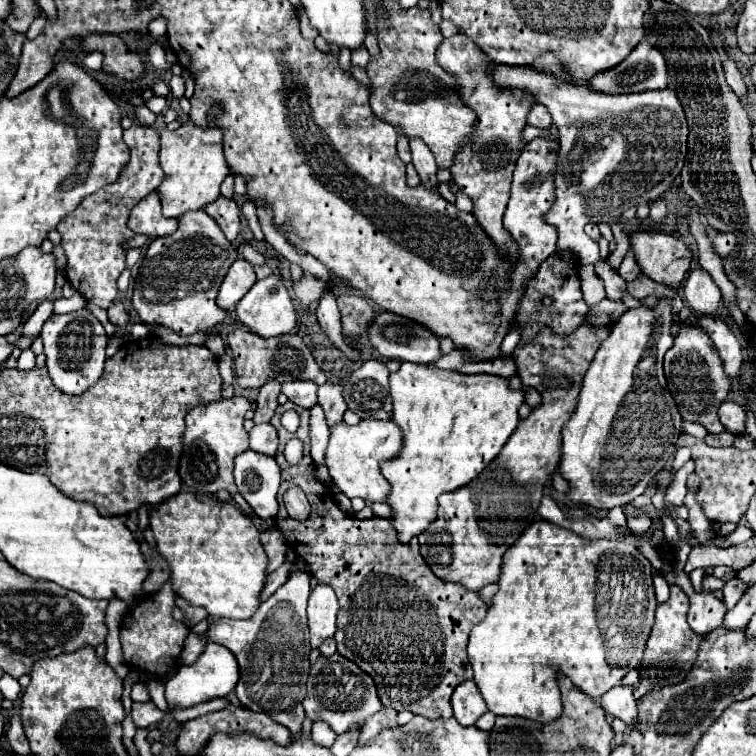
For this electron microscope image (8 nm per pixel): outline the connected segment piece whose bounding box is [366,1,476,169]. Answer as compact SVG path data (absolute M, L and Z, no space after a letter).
M384 1L384 9L390 13L390 23L382 23L378 17L378 45L382 53L378 61L370 61L366 67L374 89L370 97L372 111L378 119L386 119L396 129L402 127L408 139L424 139L438 167L450 169L462 141L476 129L476 113L460 99L456 77L448 75L448 71L436 63L436 51L444 35L430 19L430 11L422 11L418 5L410 11L402 11L396 3Z

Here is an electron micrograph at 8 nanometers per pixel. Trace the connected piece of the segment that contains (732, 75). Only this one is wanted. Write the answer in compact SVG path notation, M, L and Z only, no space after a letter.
M724 59L724 71L726 71L726 81L732 87L732 91L742 101L746 101L748 99L748 87L746 87L746 83L744 83L744 79L742 79L742 75L732 59Z

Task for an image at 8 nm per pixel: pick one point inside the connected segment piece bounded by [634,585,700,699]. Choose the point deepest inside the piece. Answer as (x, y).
(672, 645)

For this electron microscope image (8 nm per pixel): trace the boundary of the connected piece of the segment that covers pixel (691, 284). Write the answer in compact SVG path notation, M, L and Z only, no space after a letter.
M694 269L688 275L684 281L684 297L692 311L698 315L714 315L722 303L718 285L704 269Z

